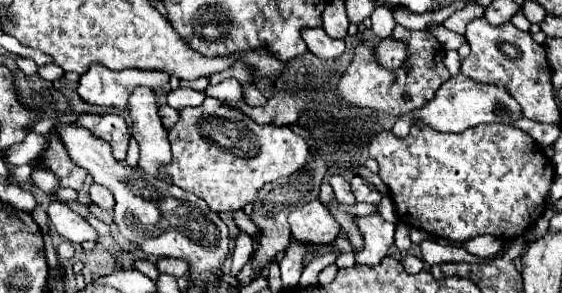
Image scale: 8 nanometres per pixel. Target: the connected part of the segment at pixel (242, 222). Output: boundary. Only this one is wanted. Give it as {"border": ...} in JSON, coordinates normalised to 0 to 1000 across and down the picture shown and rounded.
{"border":[[[422,720],[422,727],[415,727],[415,741],[418,741],[418,761],[422,761],[422,775],[432,788],[432,795],[440,795],[443,809],[447,809],[447,823],[450,823],[450,857],[457,850],[457,816],[461,816],[461,775],[443,747],[443,741],[436,741],[436,727],[432,720]]]}

